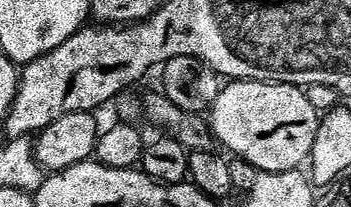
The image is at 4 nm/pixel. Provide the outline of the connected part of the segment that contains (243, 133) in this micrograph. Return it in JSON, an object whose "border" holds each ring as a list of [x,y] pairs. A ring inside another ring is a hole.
{"border":[[[251,79],[230,81],[225,86],[215,94],[208,112],[215,140],[244,162],[251,163],[255,172],[299,170],[310,158],[320,122],[320,111],[306,96],[309,94],[290,83],[261,83]]]}

